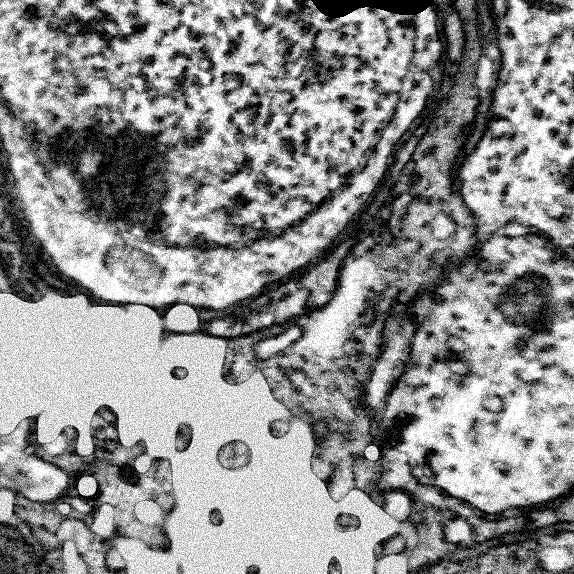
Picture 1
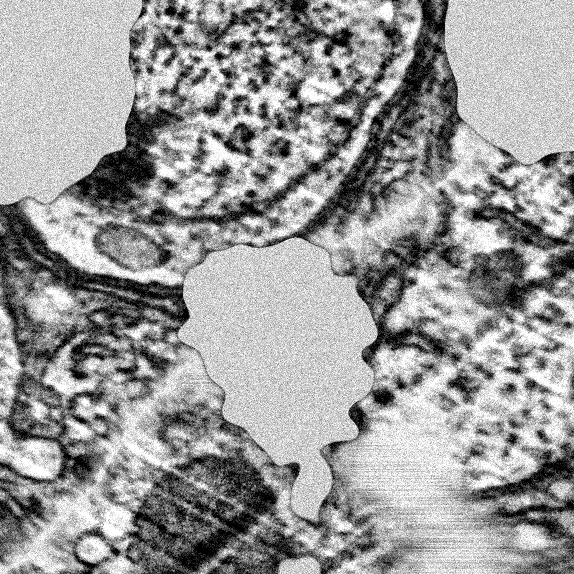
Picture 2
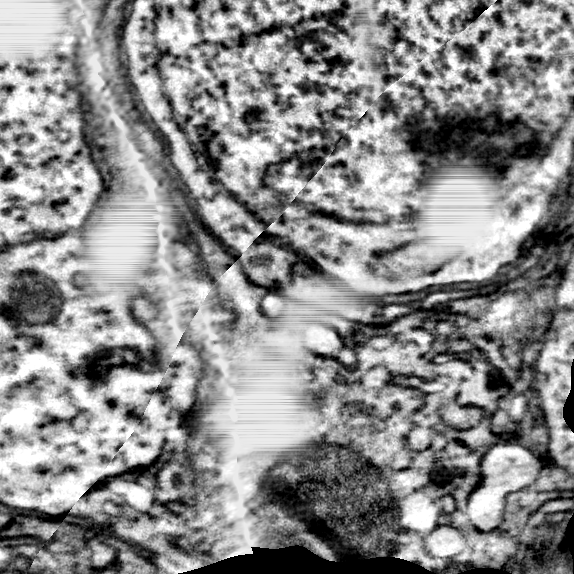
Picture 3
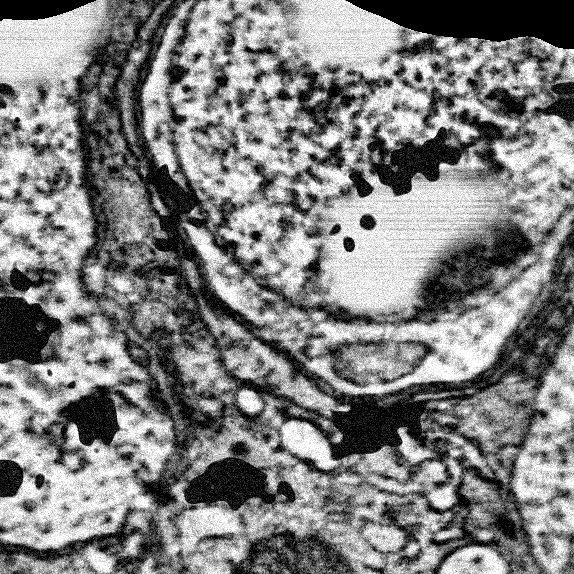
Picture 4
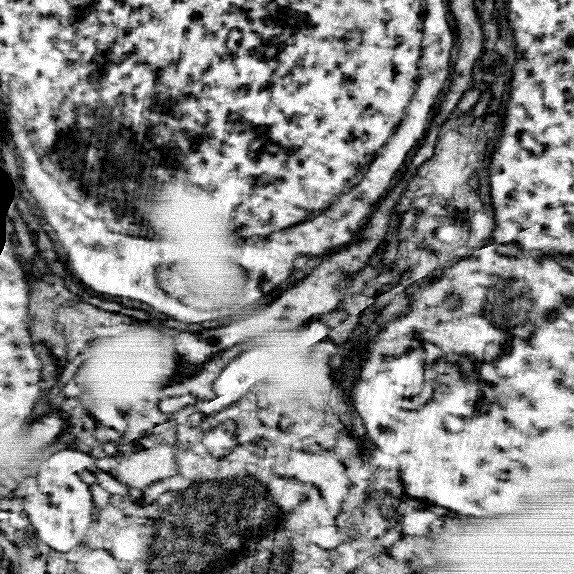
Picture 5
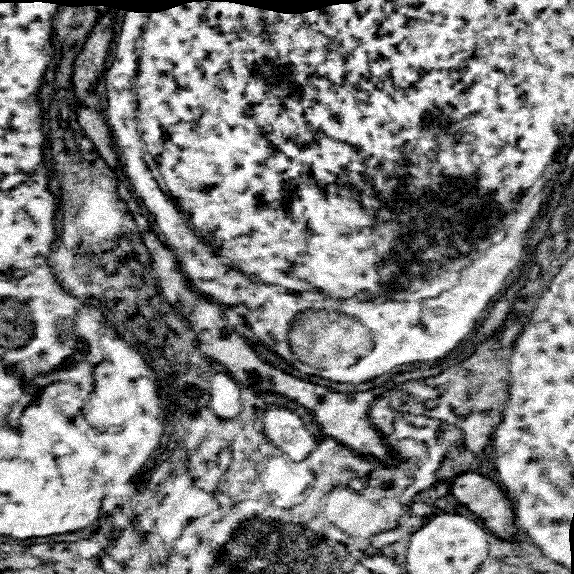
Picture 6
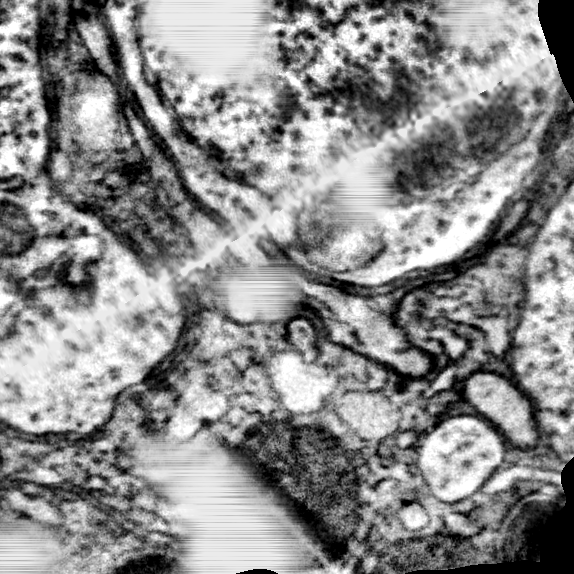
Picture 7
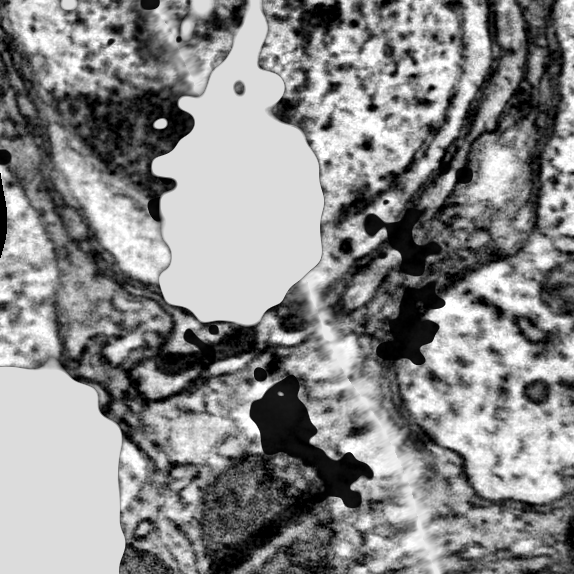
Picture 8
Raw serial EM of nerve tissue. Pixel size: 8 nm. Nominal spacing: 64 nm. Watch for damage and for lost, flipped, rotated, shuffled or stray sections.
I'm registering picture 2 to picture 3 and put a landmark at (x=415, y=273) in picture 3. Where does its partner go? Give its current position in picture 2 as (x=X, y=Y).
(x=146, y=269)

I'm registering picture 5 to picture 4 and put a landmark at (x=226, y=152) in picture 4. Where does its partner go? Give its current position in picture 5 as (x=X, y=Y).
(x=362, y=89)

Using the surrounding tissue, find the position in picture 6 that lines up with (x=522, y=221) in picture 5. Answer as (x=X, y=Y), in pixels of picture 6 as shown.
(x=23, y=255)

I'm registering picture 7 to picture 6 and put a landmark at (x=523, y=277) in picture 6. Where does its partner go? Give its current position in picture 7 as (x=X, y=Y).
(x=540, y=180)

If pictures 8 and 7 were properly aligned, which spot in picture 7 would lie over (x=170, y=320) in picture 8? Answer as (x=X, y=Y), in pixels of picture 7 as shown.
(x=408, y=303)

